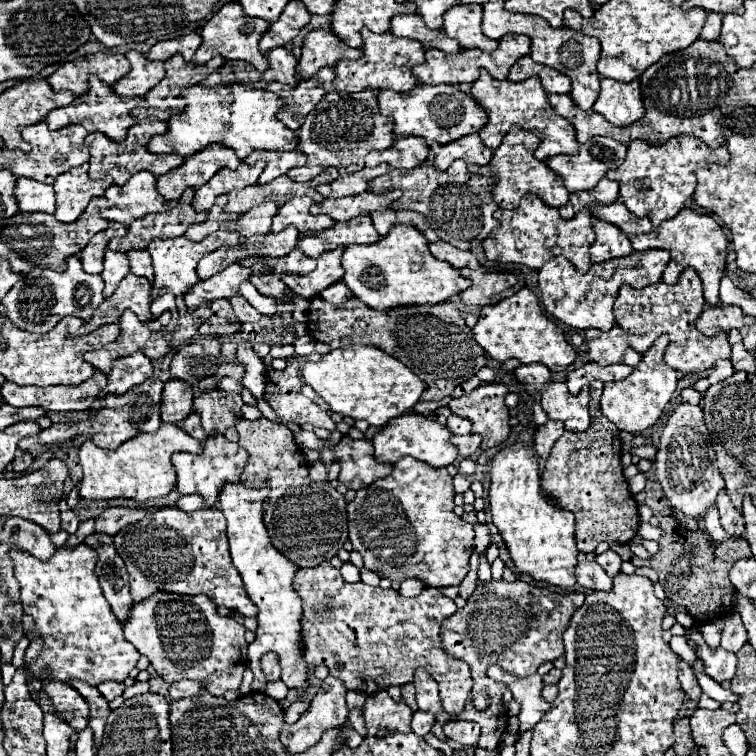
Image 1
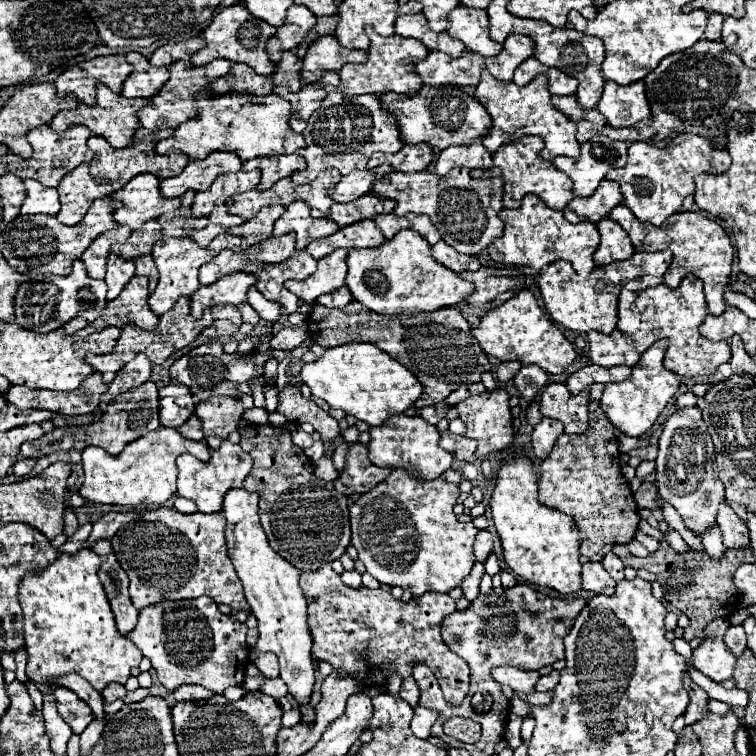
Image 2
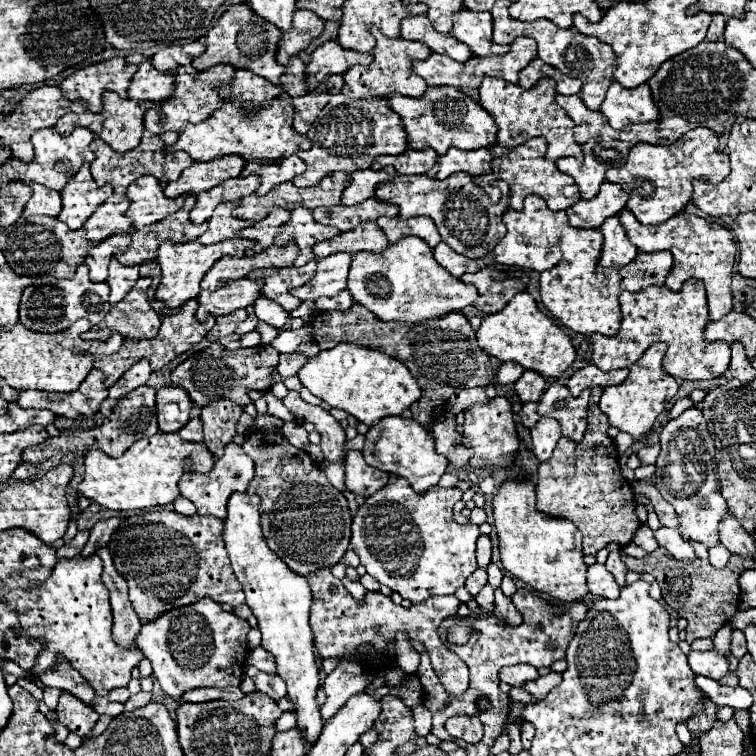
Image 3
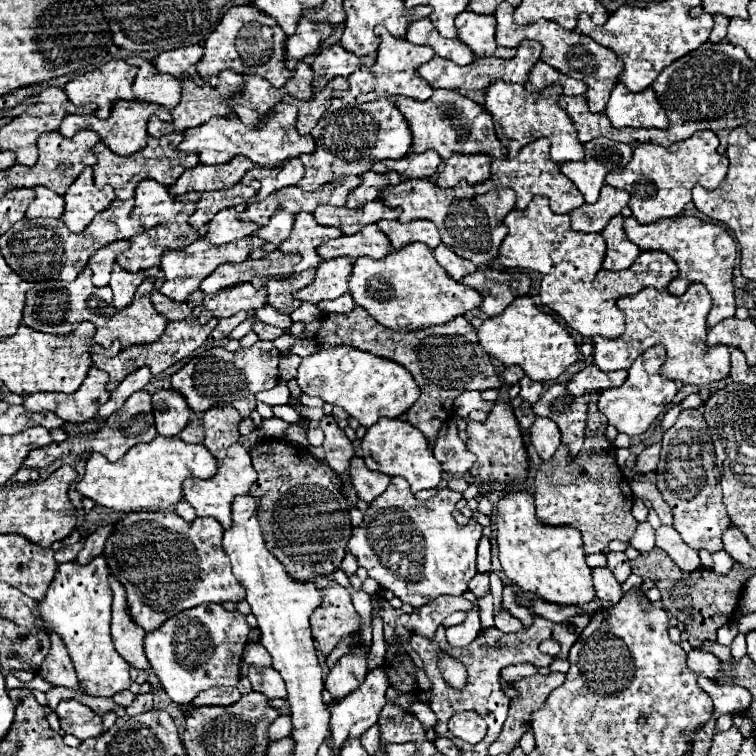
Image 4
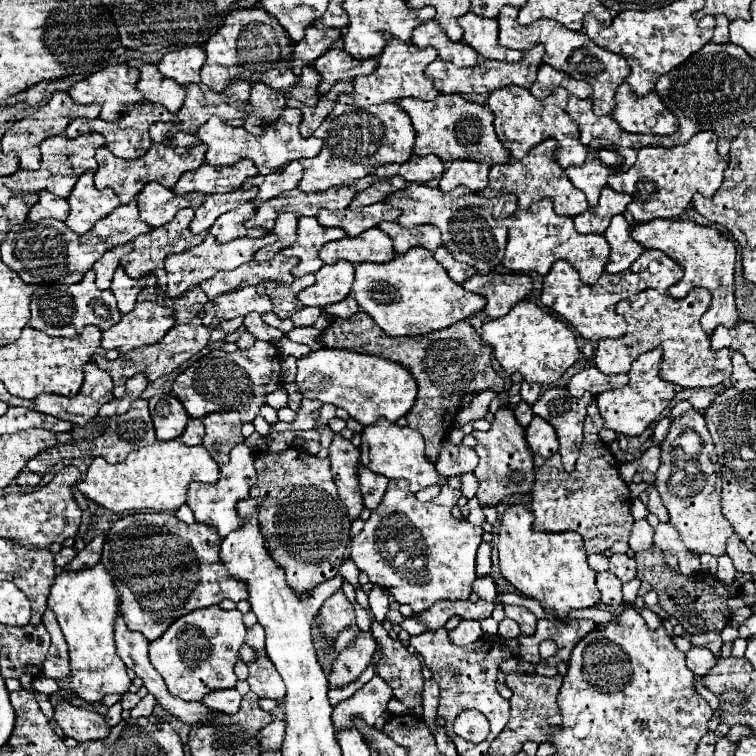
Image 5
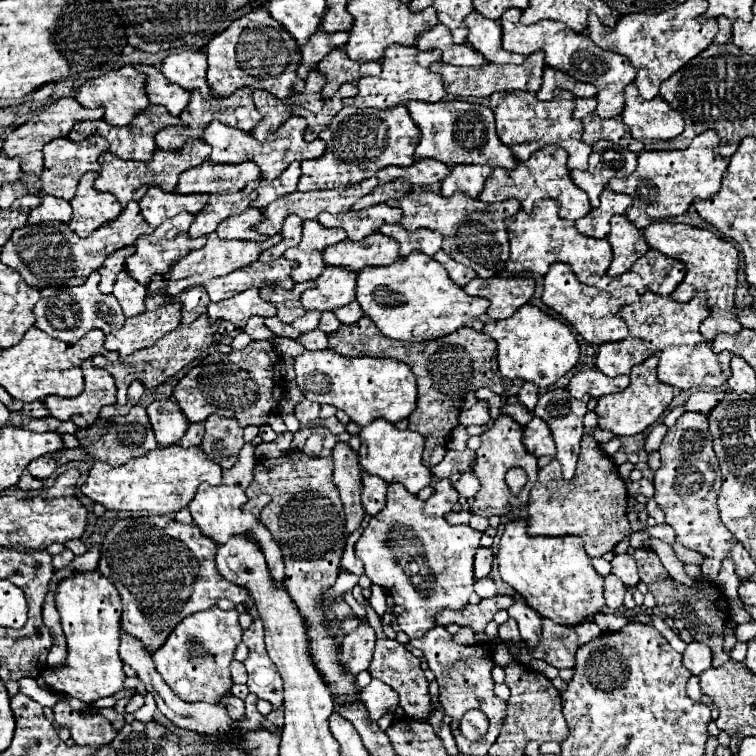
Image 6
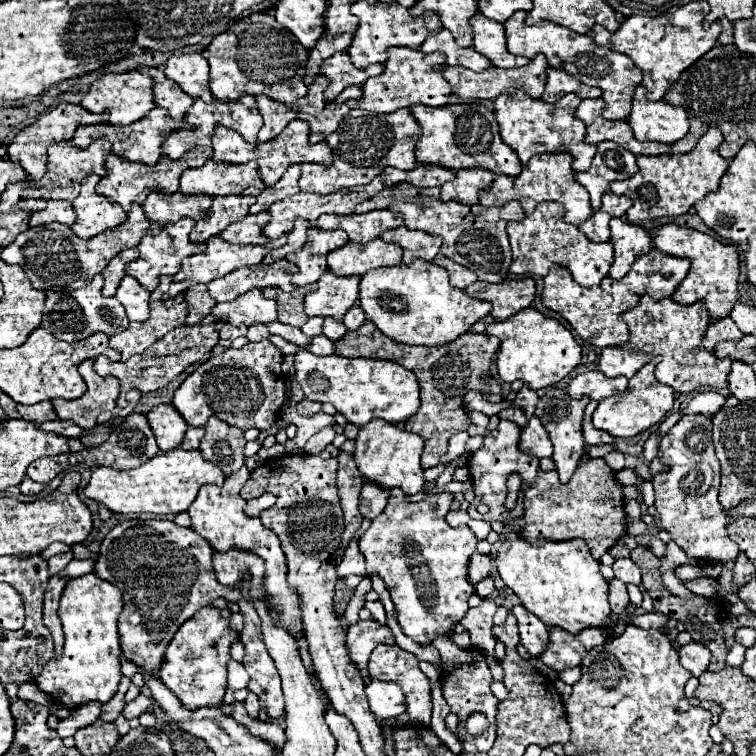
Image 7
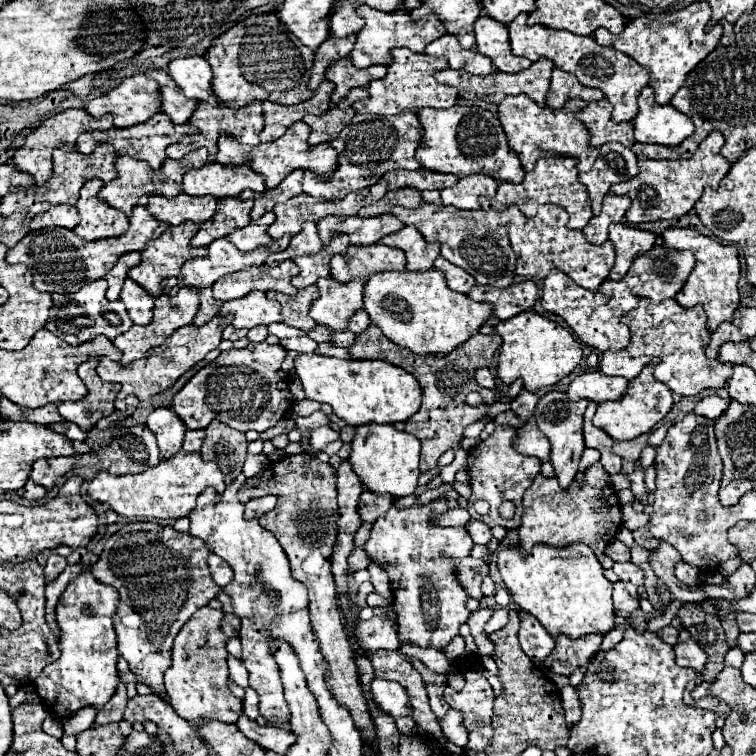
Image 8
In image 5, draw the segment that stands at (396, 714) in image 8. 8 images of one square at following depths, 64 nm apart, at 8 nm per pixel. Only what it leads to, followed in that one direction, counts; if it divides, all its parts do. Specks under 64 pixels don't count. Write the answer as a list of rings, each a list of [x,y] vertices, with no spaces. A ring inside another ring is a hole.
[[[374,676],[356,694],[334,706],[334,730],[342,732],[348,728],[356,728],[356,720],[364,720],[368,726],[372,726],[386,712],[386,704],[390,698],[392,688],[382,678]]]

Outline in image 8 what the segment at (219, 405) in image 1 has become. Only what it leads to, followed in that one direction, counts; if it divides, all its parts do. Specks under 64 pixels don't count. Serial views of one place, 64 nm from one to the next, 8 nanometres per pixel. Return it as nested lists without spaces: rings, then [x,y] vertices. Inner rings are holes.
[[[212,420],[206,428],[200,456],[206,462],[218,464],[226,480],[232,480],[232,476],[238,476],[242,472],[242,464],[246,460],[246,446],[248,442],[244,438],[244,432],[232,430],[226,424]]]

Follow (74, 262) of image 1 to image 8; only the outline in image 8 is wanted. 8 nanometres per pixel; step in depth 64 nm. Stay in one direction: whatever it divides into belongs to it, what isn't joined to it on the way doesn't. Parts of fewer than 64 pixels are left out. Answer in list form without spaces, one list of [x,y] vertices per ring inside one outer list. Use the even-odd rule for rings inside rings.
[[[100,278],[86,284],[74,294],[52,294],[52,308],[50,308],[50,318],[46,322],[46,328],[72,346],[92,340],[98,334],[108,336],[110,340],[114,340],[118,334],[124,334],[132,326],[132,320],[120,300],[112,302],[104,296],[106,288],[108,288],[106,280]]]

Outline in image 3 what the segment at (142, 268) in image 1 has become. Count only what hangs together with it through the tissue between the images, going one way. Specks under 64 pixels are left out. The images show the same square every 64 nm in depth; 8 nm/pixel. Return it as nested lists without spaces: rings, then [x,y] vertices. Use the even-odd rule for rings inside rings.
[[[152,260],[148,262],[142,262],[140,264],[140,276],[150,276],[152,278],[152,286],[150,288],[156,288],[160,284],[160,266]]]

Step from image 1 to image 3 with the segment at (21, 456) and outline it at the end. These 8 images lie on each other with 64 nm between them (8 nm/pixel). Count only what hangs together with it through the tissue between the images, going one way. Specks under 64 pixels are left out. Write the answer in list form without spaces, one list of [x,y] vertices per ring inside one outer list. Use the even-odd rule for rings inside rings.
[[[20,462],[18,464],[18,468],[14,470],[14,478],[18,478],[18,480],[30,480],[30,478],[34,478],[36,476],[36,466],[34,464],[26,464],[26,462]]]

